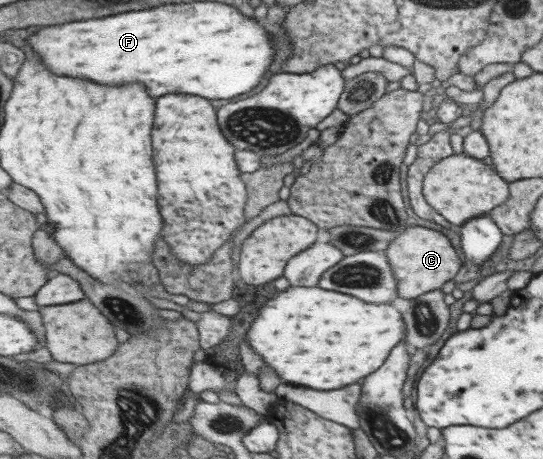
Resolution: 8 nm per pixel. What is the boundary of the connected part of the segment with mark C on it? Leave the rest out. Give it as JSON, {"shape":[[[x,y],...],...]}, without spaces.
{"shape":[[[409,227],[401,235],[395,236],[384,251],[393,277],[397,282],[396,295],[403,299],[415,299],[428,291],[441,289],[441,285],[459,271],[461,259],[449,239],[427,227]]]}

